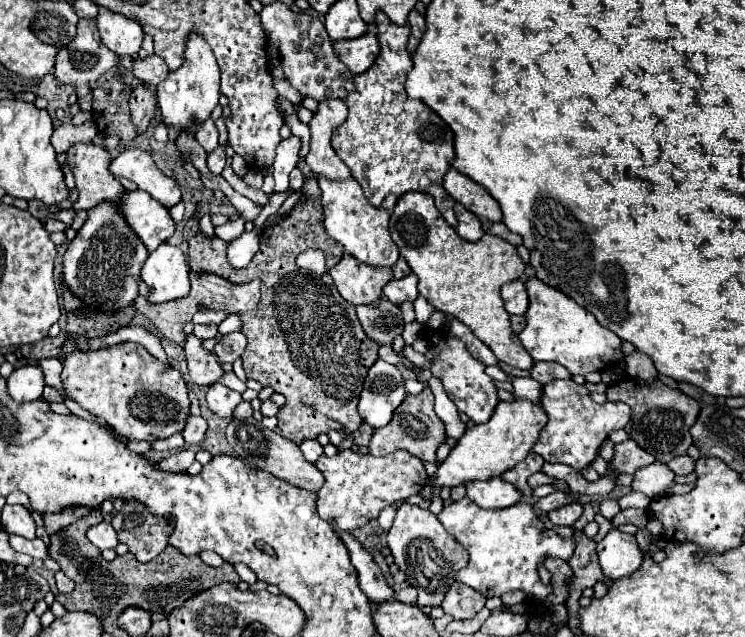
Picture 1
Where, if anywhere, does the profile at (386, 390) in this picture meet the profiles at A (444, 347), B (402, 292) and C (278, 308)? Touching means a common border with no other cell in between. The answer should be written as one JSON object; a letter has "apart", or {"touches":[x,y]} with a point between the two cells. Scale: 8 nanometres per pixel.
{"A":"apart","B":"apart","C":{"touches":[362,389]}}

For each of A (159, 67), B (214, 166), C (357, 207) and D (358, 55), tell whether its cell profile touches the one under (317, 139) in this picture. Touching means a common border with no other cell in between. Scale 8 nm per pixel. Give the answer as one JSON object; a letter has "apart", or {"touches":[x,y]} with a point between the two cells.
{"A":"apart","B":"apart","C":{"touches":[334,180]},"D":"apart"}

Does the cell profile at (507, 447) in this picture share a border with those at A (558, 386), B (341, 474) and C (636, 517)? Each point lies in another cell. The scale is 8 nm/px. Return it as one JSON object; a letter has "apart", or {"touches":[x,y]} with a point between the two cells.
{"A":{"touches":[542,427]},"B":{"touches":[421,483]},"C":"apart"}

